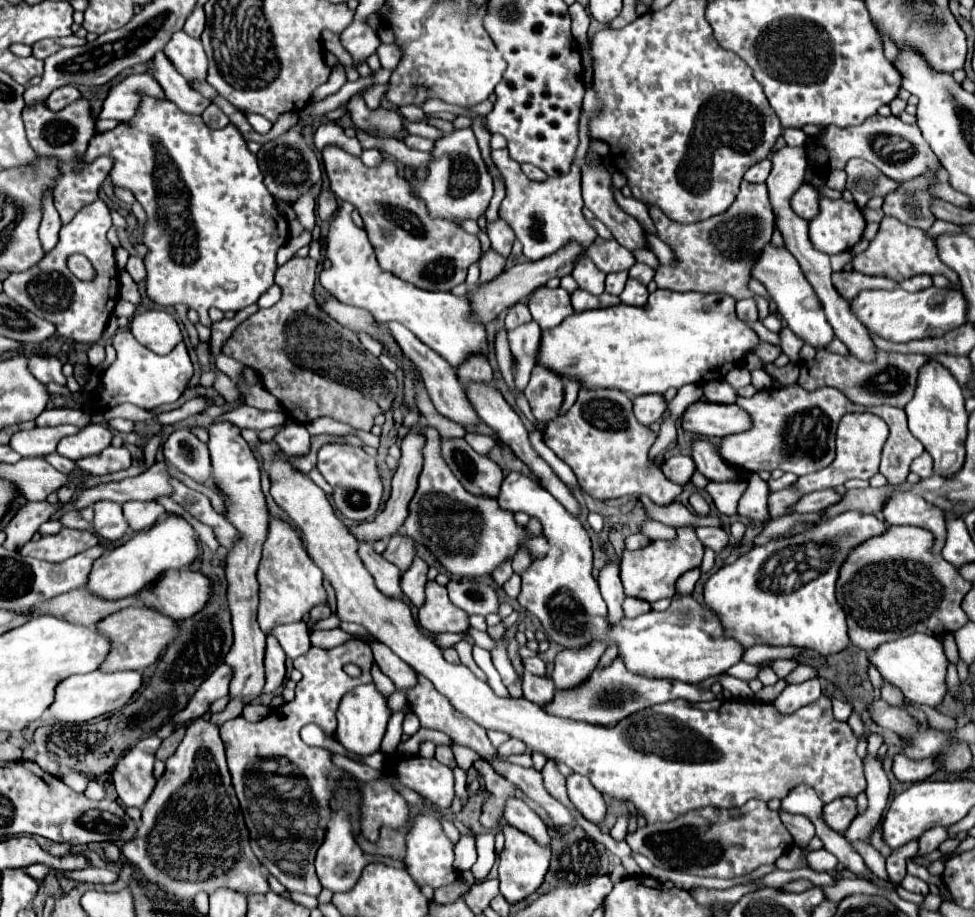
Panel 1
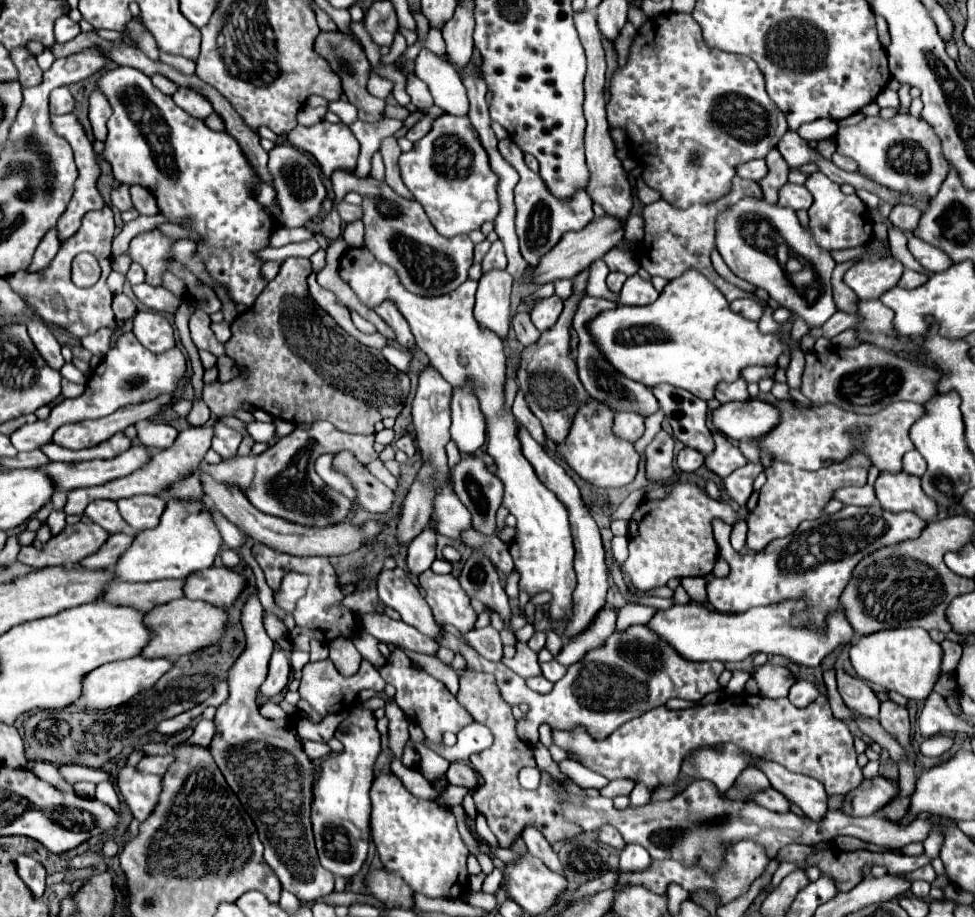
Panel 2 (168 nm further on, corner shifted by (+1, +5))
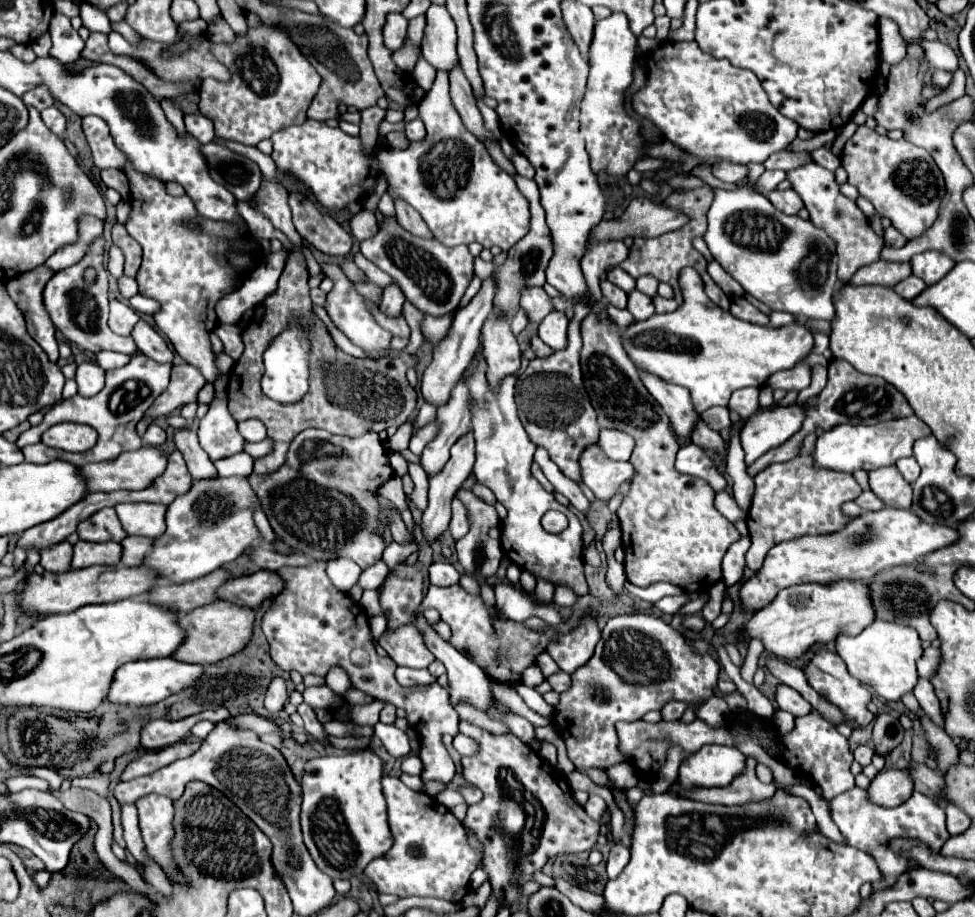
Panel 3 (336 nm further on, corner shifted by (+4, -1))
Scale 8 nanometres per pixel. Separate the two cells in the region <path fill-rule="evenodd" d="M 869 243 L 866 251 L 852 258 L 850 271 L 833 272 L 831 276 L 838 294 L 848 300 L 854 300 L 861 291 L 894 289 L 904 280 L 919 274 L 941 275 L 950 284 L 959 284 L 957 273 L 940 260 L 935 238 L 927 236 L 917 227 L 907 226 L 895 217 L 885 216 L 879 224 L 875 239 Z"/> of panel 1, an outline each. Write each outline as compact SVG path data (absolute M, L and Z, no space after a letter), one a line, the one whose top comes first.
M885 216L879 224L875 239L869 242L870 246L852 258L852 269L866 275L890 277L898 285L904 280L919 274L941 275L950 281L950 284L959 284L959 277L950 267L942 263L938 256L935 238L931 238L917 227L910 227L901 223L895 217Z
M854 269L833 272L831 281L838 294L848 300L854 300L861 291L891 290L898 286L894 279L890 279L890 277L866 275L859 273L859 271L854 271Z

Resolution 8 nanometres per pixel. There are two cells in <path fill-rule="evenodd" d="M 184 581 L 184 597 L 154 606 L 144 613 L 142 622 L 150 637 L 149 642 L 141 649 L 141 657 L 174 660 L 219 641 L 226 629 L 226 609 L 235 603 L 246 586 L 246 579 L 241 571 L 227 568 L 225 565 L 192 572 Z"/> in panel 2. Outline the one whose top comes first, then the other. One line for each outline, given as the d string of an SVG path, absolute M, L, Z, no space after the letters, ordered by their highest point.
M225 565L192 572L184 581L185 598L209 602L221 609L232 606L246 586L246 579L241 571Z
M181 597L166 604L154 606L153 609L144 613L142 622L150 637L149 642L141 649L141 657L174 660L176 657L193 653L201 647L210 646L210 643L219 641L226 629L227 613L226 609L216 608L209 602Z

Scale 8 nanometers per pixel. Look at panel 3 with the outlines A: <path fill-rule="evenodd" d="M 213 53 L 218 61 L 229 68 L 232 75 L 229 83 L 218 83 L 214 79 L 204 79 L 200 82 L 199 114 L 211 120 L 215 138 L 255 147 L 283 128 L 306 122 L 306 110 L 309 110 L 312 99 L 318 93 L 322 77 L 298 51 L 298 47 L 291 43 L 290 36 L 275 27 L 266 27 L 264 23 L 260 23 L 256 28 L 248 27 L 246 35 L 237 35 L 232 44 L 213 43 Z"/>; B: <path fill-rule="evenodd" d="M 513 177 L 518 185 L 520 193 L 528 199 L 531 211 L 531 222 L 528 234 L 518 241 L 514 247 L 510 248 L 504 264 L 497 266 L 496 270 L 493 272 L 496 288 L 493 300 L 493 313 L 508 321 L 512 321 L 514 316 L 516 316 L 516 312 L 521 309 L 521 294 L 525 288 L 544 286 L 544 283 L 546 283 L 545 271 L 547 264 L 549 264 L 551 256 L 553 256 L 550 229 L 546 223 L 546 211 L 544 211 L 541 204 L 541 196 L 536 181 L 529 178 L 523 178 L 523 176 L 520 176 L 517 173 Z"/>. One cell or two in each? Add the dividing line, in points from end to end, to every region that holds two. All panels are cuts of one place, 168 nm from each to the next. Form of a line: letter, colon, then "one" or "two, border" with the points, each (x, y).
A: one
B: one

